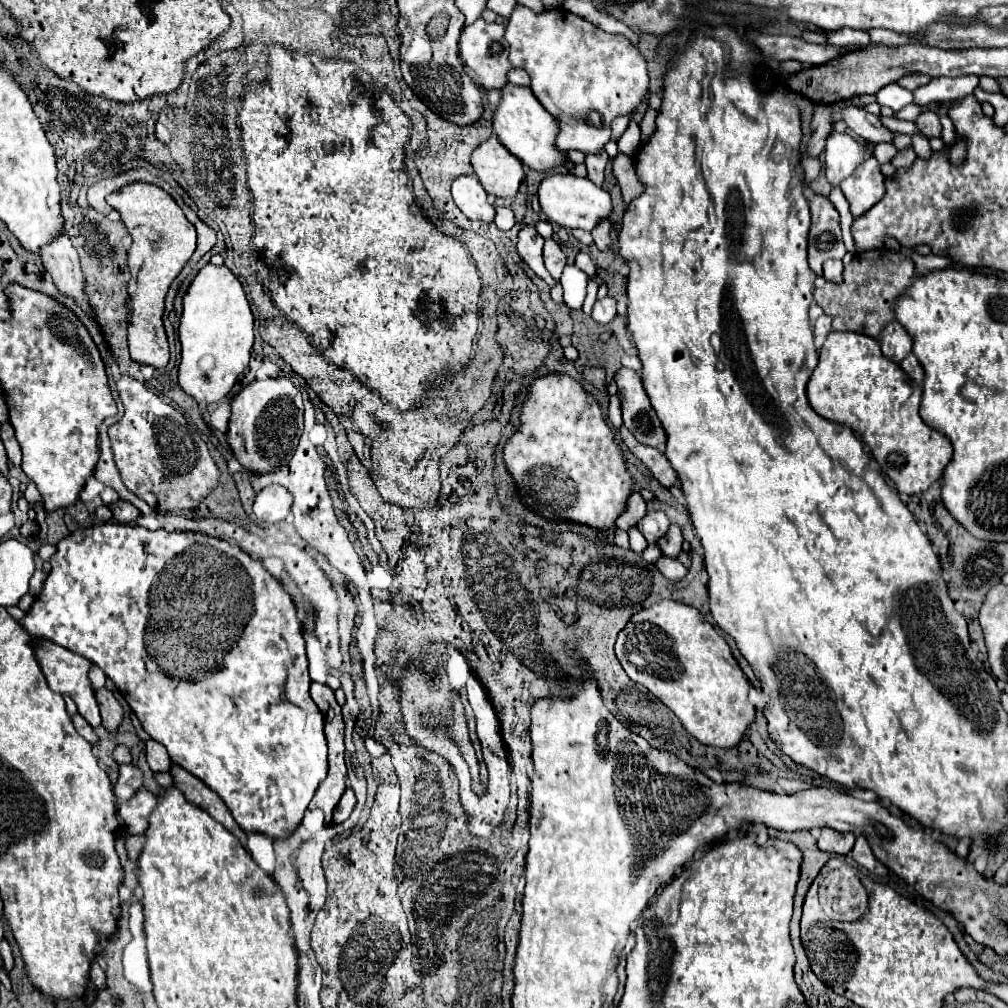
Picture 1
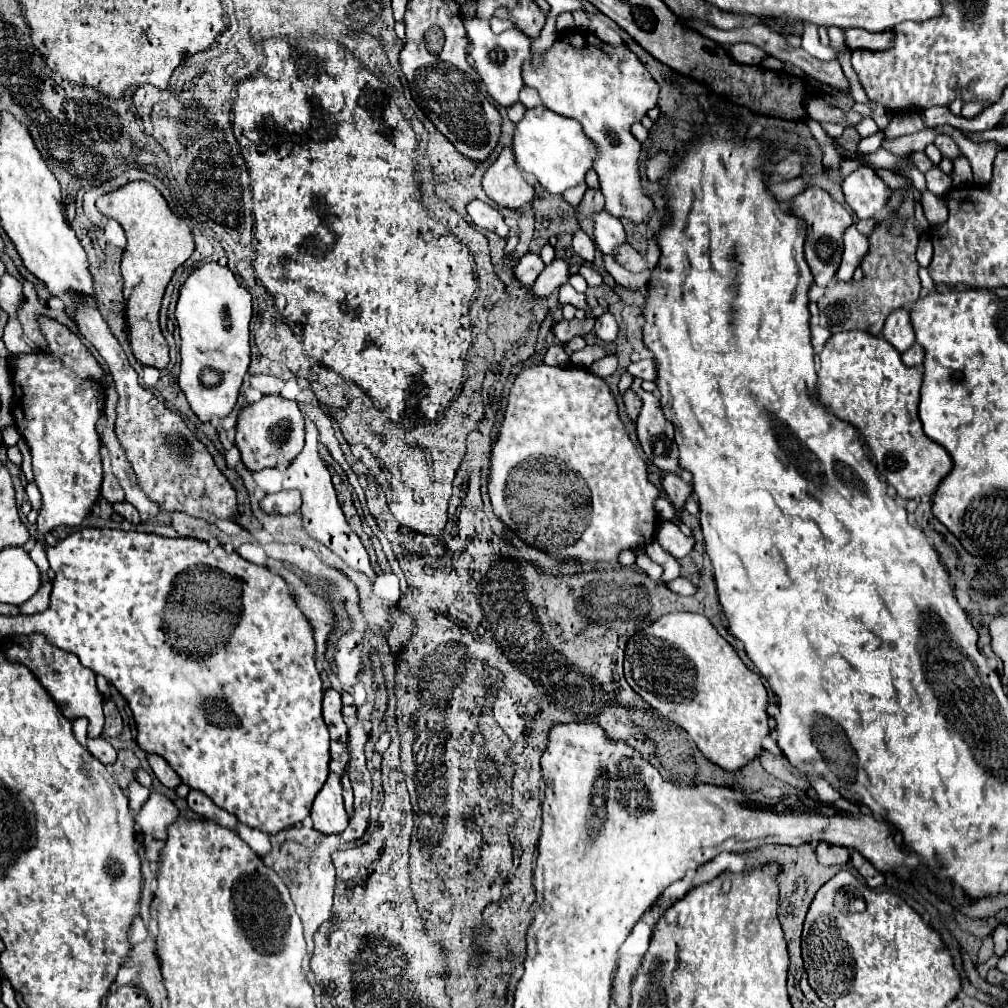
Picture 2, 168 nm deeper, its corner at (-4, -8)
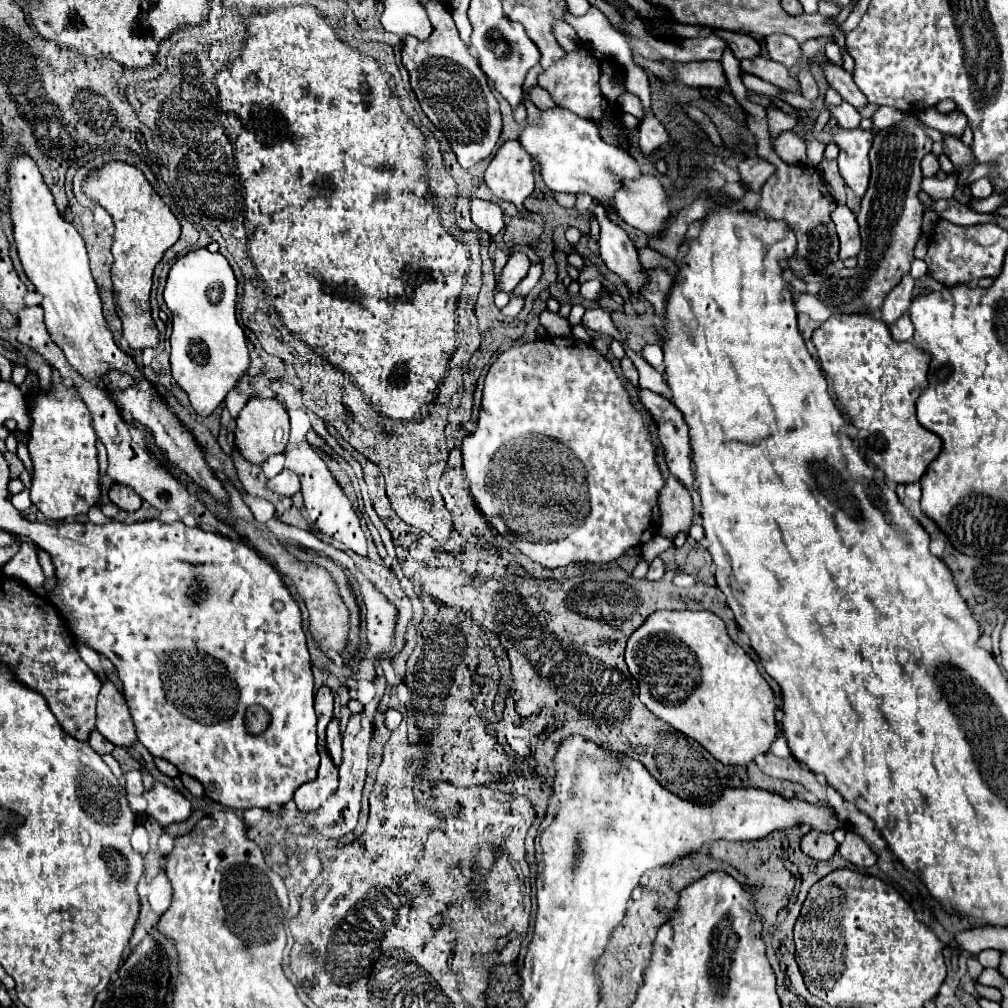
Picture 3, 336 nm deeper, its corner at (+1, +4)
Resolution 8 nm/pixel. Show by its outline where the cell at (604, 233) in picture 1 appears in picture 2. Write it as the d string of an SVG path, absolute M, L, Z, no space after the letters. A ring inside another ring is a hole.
M629 244L621 246L621 248L617 250L615 258L617 258L617 262L619 262L621 266L625 266L625 268L631 270L631 272L643 272L643 270L649 268L647 258L643 258L639 252L635 252Z

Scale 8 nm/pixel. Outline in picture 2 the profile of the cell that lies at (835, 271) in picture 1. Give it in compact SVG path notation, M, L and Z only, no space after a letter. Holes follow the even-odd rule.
M851 224L845 230L845 238L843 240L845 240L845 252L843 252L843 260L841 260L841 266L839 266L835 276L839 280L851 280L855 268L861 264L861 260L869 252L869 240L867 240L867 236L857 232L855 224Z

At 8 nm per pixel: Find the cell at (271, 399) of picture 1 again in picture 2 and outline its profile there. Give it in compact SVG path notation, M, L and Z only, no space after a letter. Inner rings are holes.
M263 396L259 402L249 404L237 418L237 448L243 464L251 472L273 468L277 464L289 464L303 448L303 414L297 402L285 400L283 396Z

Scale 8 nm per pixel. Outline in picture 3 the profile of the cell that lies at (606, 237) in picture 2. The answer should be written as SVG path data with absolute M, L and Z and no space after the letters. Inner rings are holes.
M600 210L600 258L606 262L606 266L616 272L626 286L634 292L640 294L640 286L644 284L644 270L638 262L638 254L634 244L630 242L628 234L608 218L606 210Z

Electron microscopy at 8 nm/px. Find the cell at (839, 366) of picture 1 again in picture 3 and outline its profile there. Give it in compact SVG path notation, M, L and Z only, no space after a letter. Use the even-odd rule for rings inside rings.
M870 314L830 316L820 328L814 330L812 342L816 346L822 370L832 380L836 398L844 406L850 422L858 428L858 448L864 454L864 458L872 462L876 468L884 470L886 478L896 484L920 482L930 462L942 450L942 440L934 432L920 426L914 408L916 398L928 384L930 356L926 352L920 352L920 348L916 348L912 342L896 344L888 326L882 320L872 318Z

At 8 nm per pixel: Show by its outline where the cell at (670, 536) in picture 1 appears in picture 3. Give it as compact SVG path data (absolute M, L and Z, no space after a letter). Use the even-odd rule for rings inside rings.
M654 558L650 564L650 570L646 574L648 580L660 580L664 576L664 560L662 558Z

